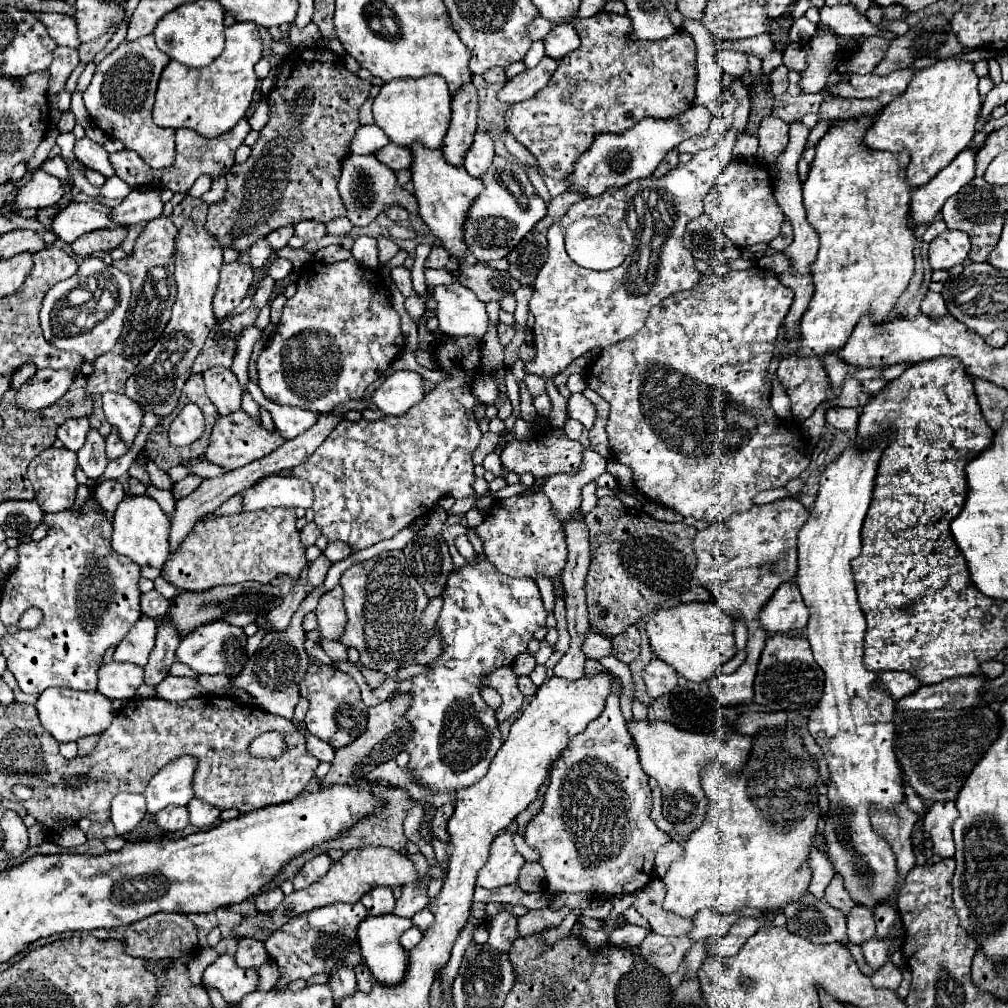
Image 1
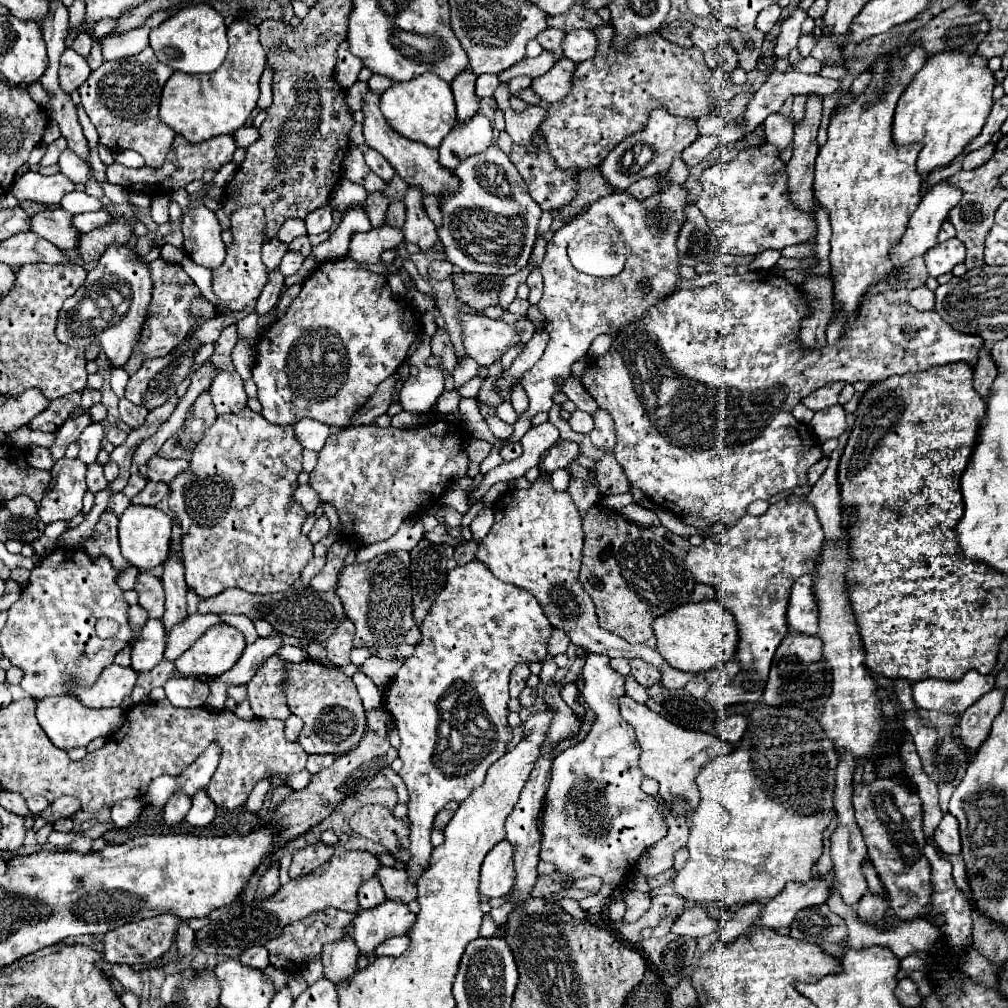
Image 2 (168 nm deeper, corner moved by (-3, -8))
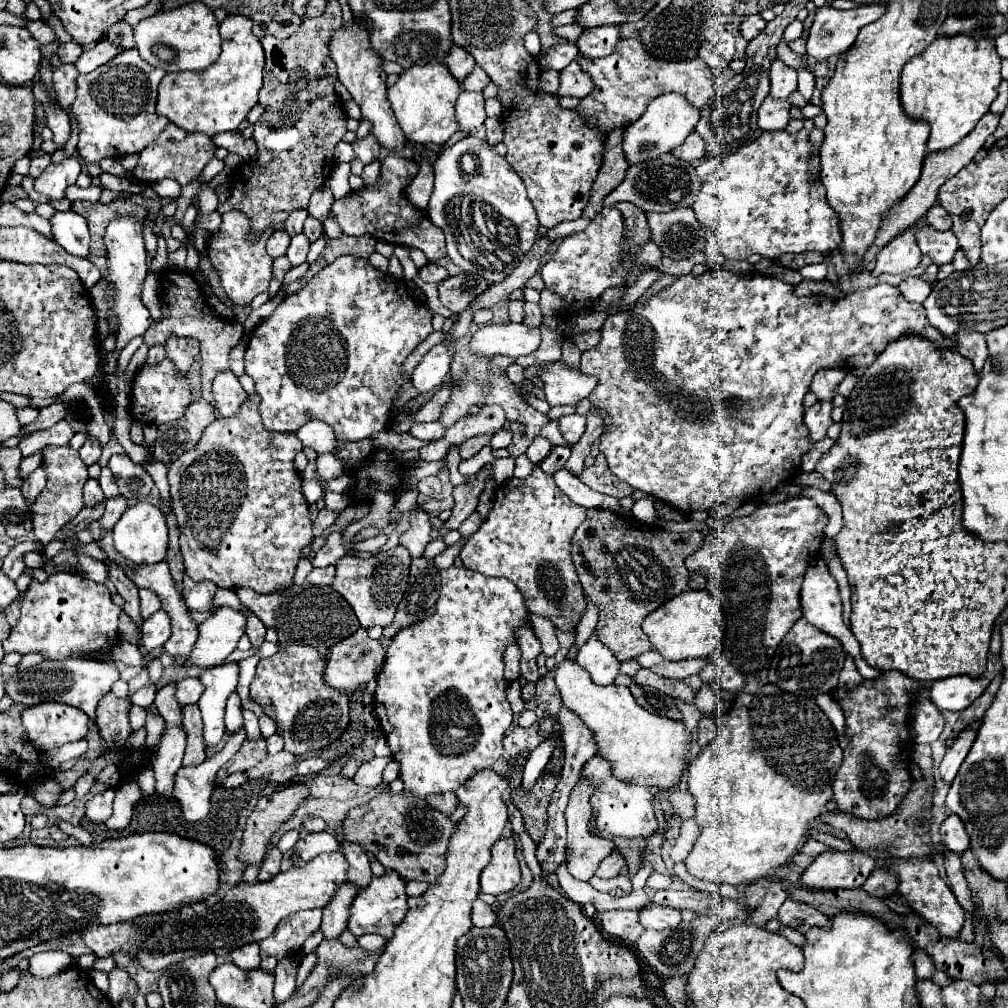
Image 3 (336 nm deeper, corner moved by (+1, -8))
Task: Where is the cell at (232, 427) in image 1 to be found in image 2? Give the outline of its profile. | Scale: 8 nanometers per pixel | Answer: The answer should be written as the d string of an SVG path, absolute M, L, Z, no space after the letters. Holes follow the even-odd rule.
M243 408L239 414L219 416L219 420L207 428L201 444L193 450L191 468L169 482L169 506L183 524L181 552L189 590L201 598L217 596L227 588L271 594L287 590L299 578L301 570L313 558L313 544L301 534L307 512L289 500L297 486L297 474L301 472L301 450L291 426L271 424L251 408Z

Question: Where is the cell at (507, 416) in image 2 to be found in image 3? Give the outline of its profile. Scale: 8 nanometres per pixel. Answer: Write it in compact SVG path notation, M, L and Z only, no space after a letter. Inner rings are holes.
M499 430L491 440L493 448L507 448L509 444L511 444L511 430Z

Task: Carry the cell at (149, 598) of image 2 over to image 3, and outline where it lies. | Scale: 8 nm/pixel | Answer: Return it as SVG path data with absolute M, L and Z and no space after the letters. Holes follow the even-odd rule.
M141 588L139 598L141 598L141 614L143 614L143 618L149 618L153 612L157 612L161 608L161 600L153 590Z

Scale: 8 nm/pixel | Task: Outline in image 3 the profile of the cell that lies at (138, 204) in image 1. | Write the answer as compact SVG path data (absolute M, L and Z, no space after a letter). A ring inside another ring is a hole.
M55 212L51 222L53 230L53 240L59 242L69 254L87 258L89 256L89 230L87 230L87 220L73 212Z

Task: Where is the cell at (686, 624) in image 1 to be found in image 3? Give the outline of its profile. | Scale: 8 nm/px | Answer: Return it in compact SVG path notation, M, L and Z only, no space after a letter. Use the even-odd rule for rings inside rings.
M687 590L665 602L661 608L651 612L643 624L643 632L649 636L653 648L667 660L687 660L711 656L721 644L723 616L717 598L709 590Z

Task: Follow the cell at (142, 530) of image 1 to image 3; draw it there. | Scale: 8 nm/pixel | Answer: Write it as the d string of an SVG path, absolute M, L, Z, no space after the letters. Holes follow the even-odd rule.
M137 502L135 506L129 506L121 520L113 528L113 540L115 548L121 556L125 556L133 564L157 564L165 560L167 554L167 524L163 518L163 512L151 504L151 502Z

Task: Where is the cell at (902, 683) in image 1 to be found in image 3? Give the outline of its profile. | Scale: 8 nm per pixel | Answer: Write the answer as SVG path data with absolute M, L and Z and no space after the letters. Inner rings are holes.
M951 676L935 680L931 688L931 698L941 710L965 710L971 706L989 686L987 678L969 678L969 676Z

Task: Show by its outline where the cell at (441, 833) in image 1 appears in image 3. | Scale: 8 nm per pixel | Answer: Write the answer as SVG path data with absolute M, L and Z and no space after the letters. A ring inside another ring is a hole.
M445 792L445 794L435 794L435 796L427 796L429 804L441 812L447 812L447 816L451 816L455 812L457 806L457 794L455 792Z

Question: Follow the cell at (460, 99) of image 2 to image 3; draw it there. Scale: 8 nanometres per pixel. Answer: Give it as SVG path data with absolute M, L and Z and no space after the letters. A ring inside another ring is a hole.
M451 46L449 56L447 56L447 66L451 74L461 82L473 68L475 68L475 58L461 46Z

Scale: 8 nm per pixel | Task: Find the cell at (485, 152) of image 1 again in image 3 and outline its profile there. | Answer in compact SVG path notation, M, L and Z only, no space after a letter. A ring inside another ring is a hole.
M463 90L455 104L459 128L471 132L485 122L485 98L483 92L467 92Z

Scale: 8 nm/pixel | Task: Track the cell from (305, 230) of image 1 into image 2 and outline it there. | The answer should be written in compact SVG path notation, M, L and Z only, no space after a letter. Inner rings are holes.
M325 206L325 208L319 208L317 212L311 212L305 218L305 224L307 224L307 234L323 234L323 232L327 232L331 228L331 224L333 224L331 208Z

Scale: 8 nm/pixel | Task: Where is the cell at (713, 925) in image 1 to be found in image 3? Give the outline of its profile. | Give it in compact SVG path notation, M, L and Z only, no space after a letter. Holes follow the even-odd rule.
M649 904L643 910L639 910L639 922L645 930L665 930L675 928L681 922L681 914L679 910L669 906Z

